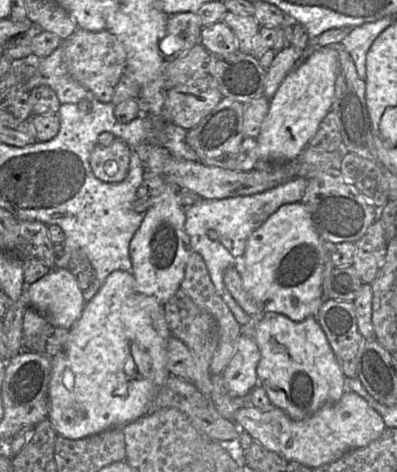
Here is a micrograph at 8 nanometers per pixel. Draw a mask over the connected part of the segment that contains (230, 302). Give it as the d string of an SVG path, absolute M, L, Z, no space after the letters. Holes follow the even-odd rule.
M296 177L260 193L223 199L202 199L197 204L184 208L186 218L184 229L189 236L191 248L203 257L216 292L241 326L249 322L250 316L227 289L223 280L224 272L228 267L235 265L236 257L244 255L250 235L273 213L284 204L302 201L306 185L307 179ZM209 230L218 233L217 241L209 238Z

